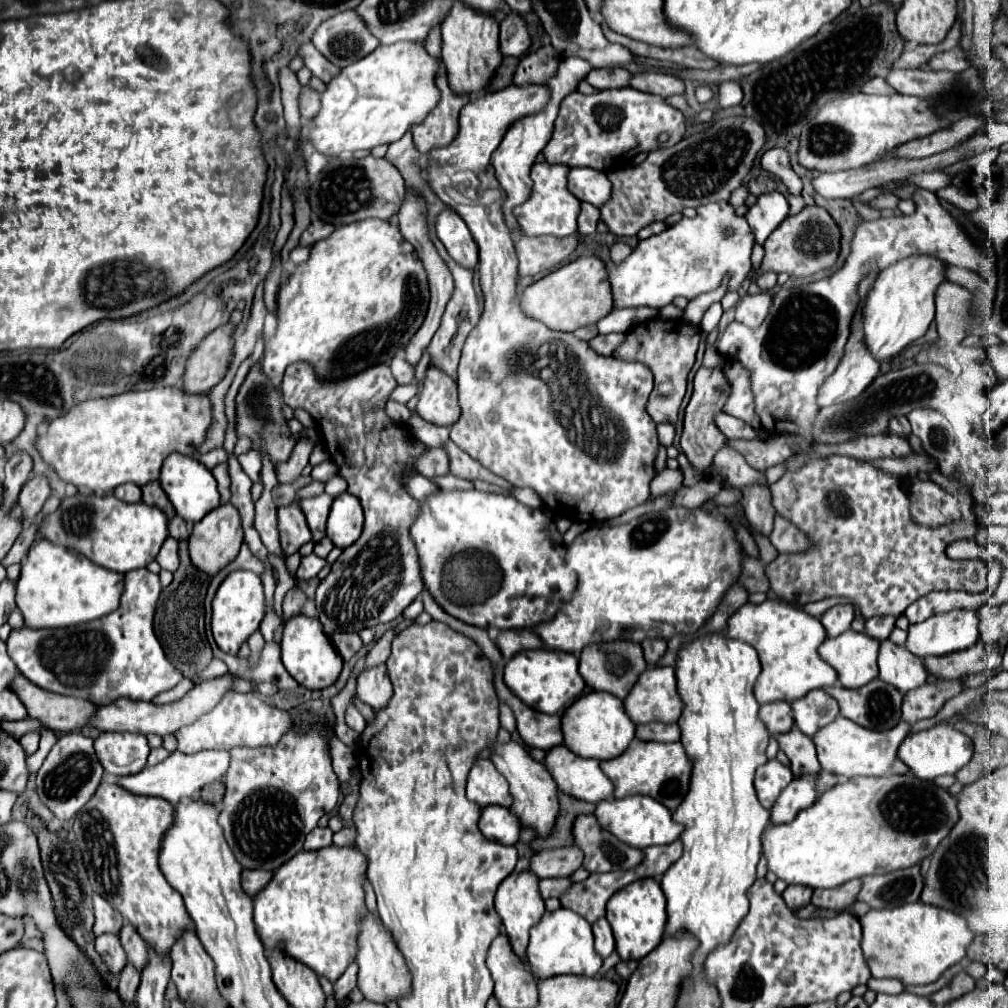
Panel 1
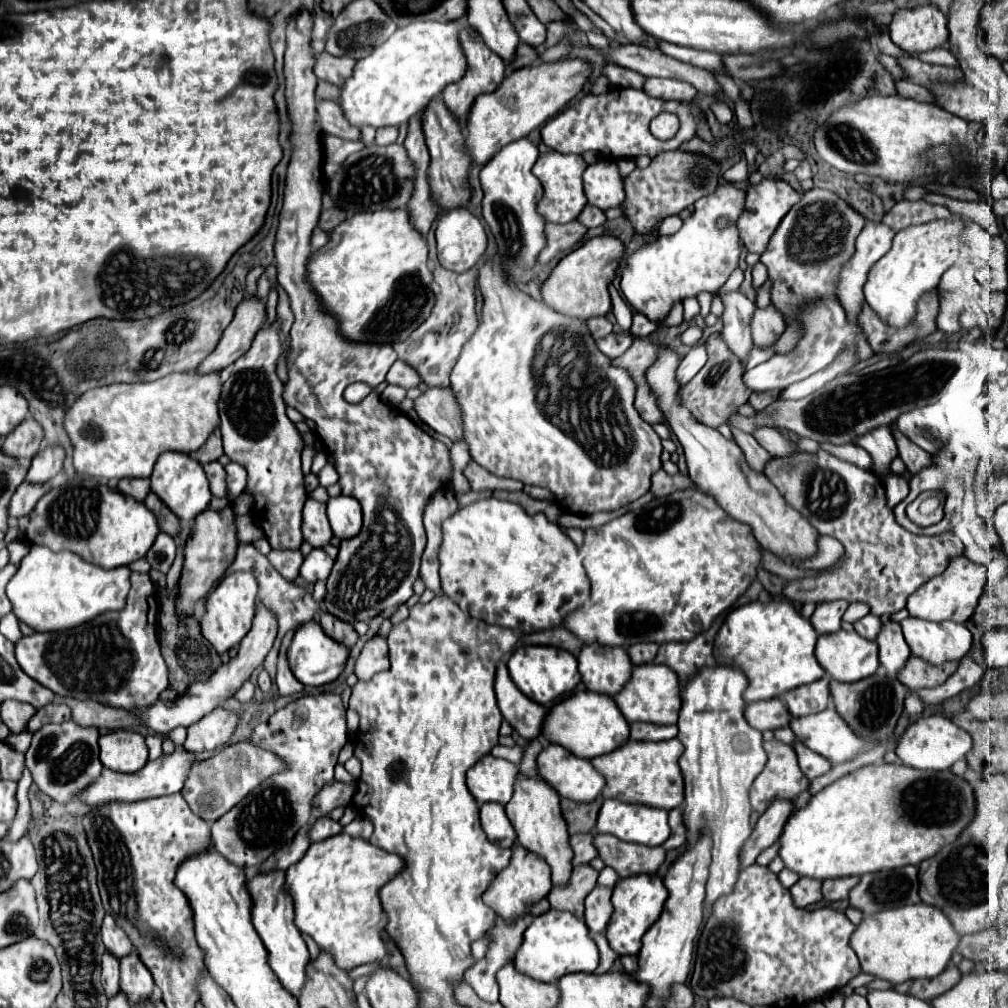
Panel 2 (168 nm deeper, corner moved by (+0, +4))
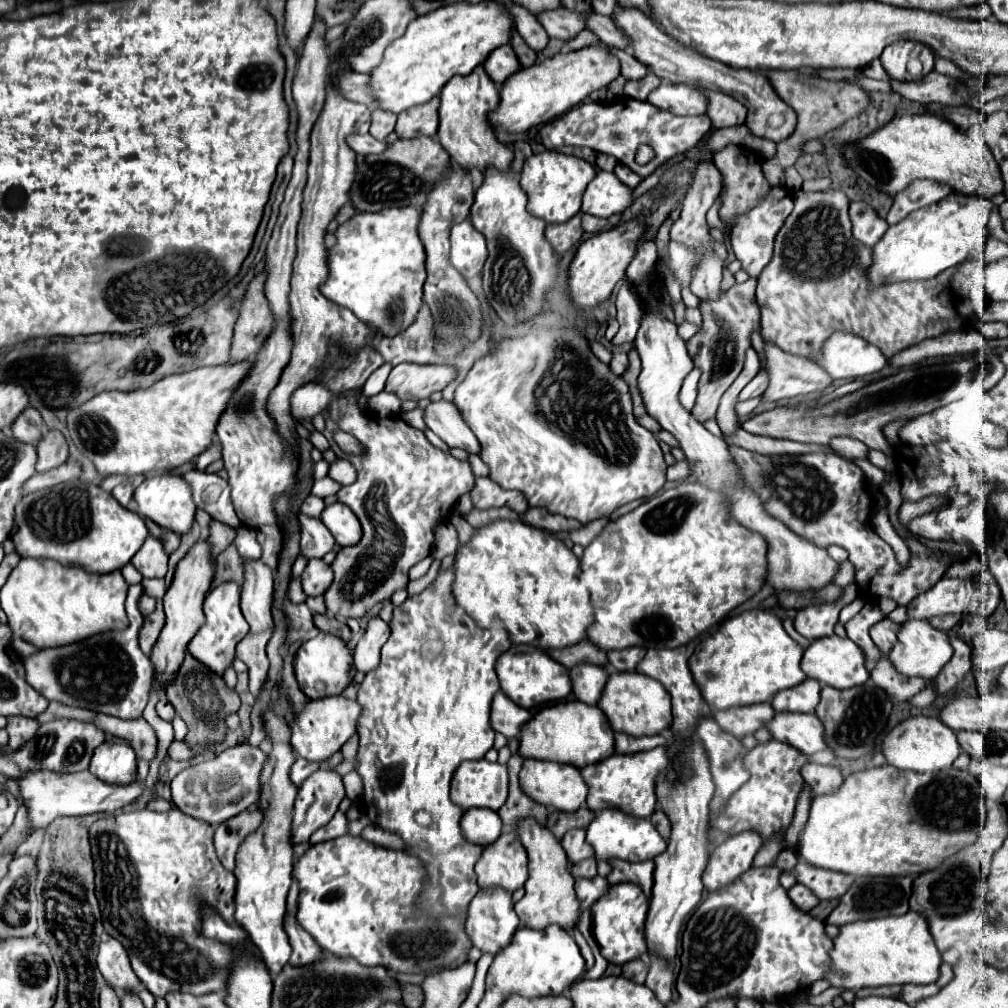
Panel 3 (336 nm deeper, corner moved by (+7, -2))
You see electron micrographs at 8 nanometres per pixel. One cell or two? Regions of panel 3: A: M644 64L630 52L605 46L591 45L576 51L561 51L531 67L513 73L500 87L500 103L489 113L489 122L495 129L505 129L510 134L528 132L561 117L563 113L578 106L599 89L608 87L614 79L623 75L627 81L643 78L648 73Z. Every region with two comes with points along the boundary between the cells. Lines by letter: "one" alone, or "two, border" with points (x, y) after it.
A: two, border (610, 49), (620, 63), (621, 74)

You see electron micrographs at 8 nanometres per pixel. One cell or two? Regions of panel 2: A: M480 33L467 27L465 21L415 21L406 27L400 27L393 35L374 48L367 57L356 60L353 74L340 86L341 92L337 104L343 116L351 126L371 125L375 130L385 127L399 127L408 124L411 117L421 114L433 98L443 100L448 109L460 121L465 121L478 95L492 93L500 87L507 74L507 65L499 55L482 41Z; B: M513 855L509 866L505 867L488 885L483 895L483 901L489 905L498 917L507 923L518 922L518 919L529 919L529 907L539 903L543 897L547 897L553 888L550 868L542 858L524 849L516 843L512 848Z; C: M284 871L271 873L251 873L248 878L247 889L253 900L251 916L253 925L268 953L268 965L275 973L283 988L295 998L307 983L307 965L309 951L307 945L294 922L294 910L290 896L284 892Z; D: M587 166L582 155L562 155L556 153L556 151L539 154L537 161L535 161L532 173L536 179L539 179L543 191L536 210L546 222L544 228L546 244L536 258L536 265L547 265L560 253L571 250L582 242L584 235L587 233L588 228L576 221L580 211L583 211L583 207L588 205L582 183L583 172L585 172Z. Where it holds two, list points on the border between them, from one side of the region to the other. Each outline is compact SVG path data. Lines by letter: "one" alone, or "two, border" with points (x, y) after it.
A: two, border (466, 27), (457, 37), (466, 68), (462, 77), (451, 82), (441, 92), (440, 97)
B: one
C: one
D: two, border (575, 220), (570, 220), (566, 223), (546, 223)

